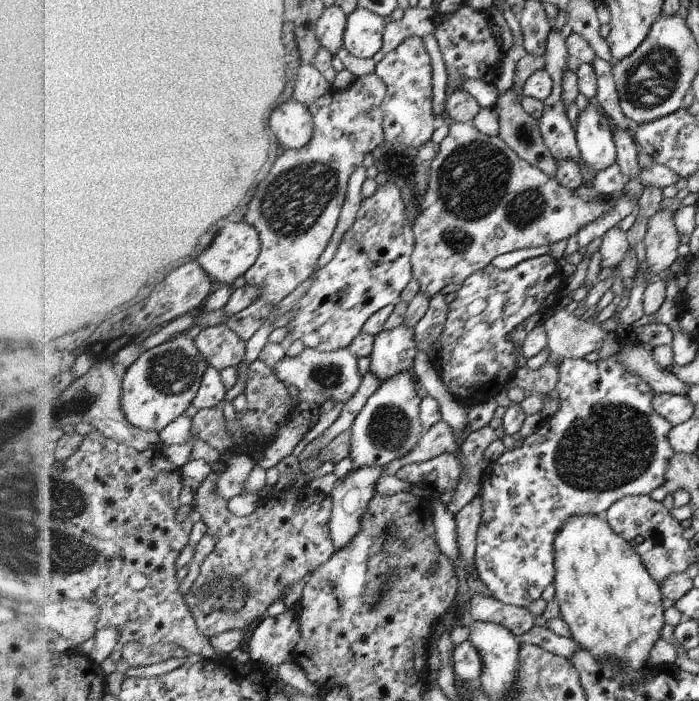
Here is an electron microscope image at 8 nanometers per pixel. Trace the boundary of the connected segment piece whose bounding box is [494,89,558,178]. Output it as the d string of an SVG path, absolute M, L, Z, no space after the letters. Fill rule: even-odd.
M509 89L495 102L499 116L498 137L513 151L532 166L541 167L552 178L558 170L557 160L542 140L539 120L532 118L518 102L518 94Z

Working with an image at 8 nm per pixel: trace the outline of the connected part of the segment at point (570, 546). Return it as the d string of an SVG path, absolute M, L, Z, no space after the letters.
M597 515L570 516L555 540L555 596L560 607L560 617L568 624L572 638L600 662L612 662L624 672L640 673L649 662L660 628L664 626L660 586L636 554L634 547L612 530L610 523Z

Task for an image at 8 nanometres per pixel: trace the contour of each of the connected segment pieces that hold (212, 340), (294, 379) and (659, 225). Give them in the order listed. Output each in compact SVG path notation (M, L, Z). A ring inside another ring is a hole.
M220 324L214 328L203 329L196 339L196 346L203 351L211 367L222 370L228 366L238 367L244 362L246 342L229 325Z
M305 347L299 356L286 356L273 370L286 386L293 386L298 390L304 404L322 405L328 400L346 403L356 394L362 382L363 376L358 370L358 359L348 347L332 352Z
M666 202L650 220L644 240L648 270L659 278L659 274L670 268L678 258L680 238L675 227L674 212Z

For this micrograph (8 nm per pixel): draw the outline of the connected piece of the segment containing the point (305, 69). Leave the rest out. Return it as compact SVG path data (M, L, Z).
M305 63L298 70L298 76L292 81L292 85L294 86L293 98L309 108L312 102L320 98L320 96L324 96L332 88L328 80L314 68L314 65L308 63Z

